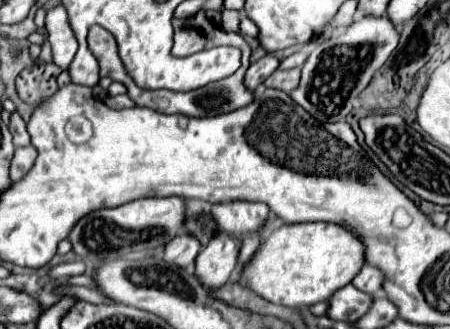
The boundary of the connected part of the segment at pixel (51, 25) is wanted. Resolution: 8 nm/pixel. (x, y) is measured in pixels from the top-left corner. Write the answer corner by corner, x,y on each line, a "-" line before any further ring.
58,3
46,13
46,29
48,29
48,41
52,45
54,63
60,65
62,69
68,69
78,49
78,43
68,25
68,15
62,3

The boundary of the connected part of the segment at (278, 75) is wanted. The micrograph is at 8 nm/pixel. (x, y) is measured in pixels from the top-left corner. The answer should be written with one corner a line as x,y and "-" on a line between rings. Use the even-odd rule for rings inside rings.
288,69
288,71
276,71
272,73
266,81
264,87
272,87
272,89
284,89
286,93
290,93
292,89
296,89
300,81
300,69

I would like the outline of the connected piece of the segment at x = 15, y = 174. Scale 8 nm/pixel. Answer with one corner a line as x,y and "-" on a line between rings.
32,145
18,147
16,153
14,153
14,159
12,159
12,165
10,165
10,177
12,177
12,181
20,181
32,169
36,157
38,157
36,147
32,147

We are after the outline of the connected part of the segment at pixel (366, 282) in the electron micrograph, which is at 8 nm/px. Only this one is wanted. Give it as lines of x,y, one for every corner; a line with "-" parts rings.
364,265
364,269
356,275
356,279
352,283
366,293
380,295
382,283
384,283
384,273
380,273
380,269
374,269
372,265

